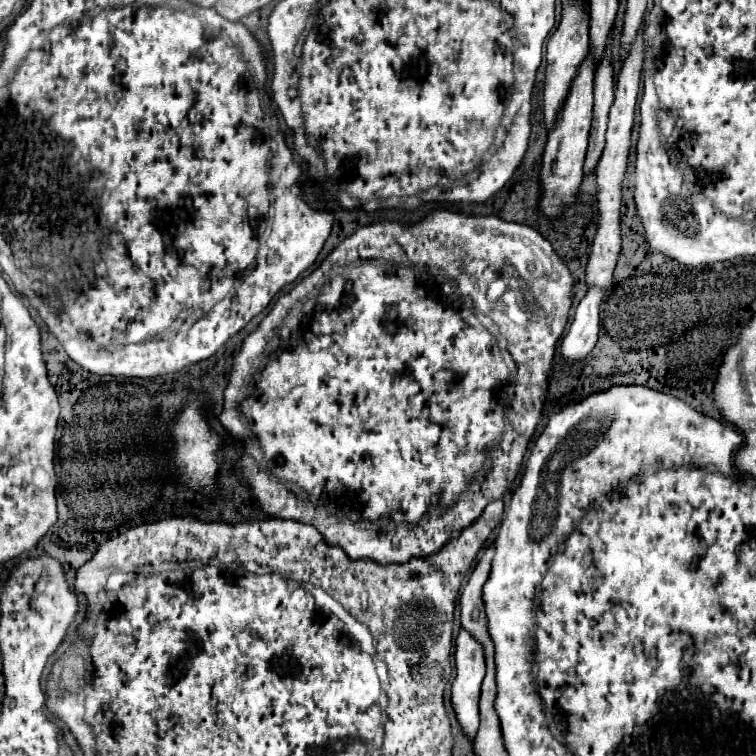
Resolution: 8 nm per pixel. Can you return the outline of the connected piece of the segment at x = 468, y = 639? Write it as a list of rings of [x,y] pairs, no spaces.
[[[460,629],[454,657],[456,681],[452,683],[452,705],[462,729],[472,739],[480,725],[480,685],[486,673],[484,647],[470,631]]]

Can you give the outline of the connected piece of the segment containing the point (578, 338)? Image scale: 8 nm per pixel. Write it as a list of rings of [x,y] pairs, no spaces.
[[[590,287],[586,297],[576,307],[574,321],[570,325],[568,335],[562,341],[562,355],[570,361],[578,361],[586,357],[592,347],[596,345],[598,331],[600,331],[600,303],[604,297],[602,287]]]

